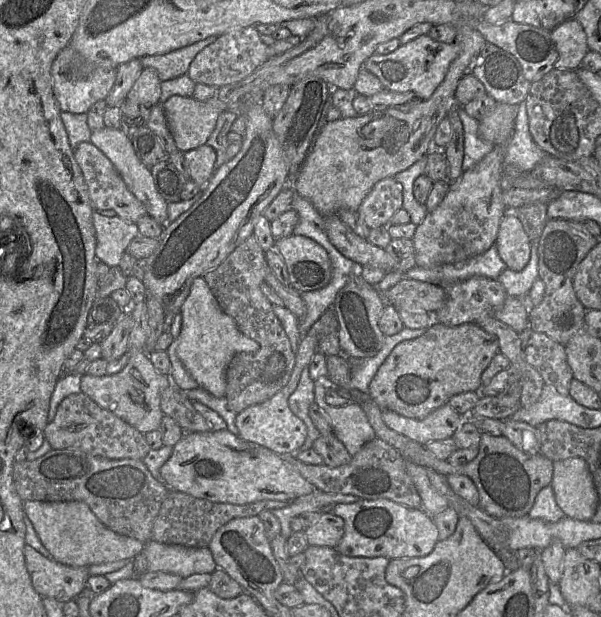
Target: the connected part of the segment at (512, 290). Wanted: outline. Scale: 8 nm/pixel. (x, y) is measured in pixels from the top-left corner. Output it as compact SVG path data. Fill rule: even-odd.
M530 239L531 255L529 262L521 271L505 269L497 278L503 285L507 296L527 298L533 283L538 278L537 240Z

